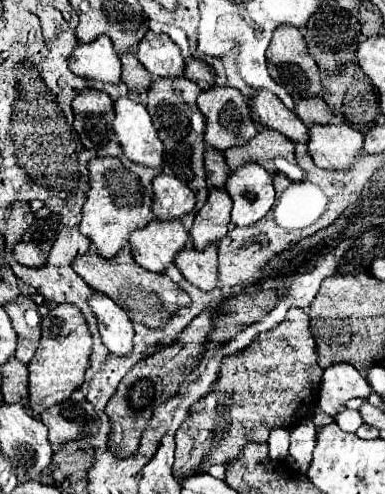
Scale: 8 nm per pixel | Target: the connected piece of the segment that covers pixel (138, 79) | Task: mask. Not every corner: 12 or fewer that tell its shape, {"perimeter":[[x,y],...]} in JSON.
{"perimeter":[[124,52],[122,82],[132,92],[146,92],[152,74],[134,52]]}

